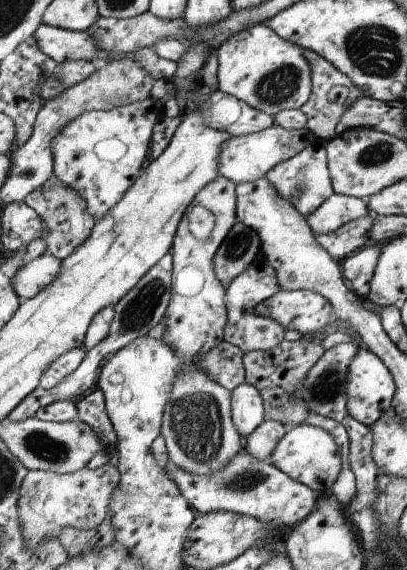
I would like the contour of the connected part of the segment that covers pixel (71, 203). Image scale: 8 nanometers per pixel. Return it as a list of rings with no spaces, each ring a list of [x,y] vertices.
[[[51,179],[38,190],[32,192],[25,200],[36,212],[39,212],[46,224],[45,237],[48,241],[48,253],[57,256],[61,261],[68,258],[76,248],[84,244],[92,234],[92,230],[97,222],[92,212],[88,212],[88,202],[78,194],[77,190],[70,188],[57,179]]]

